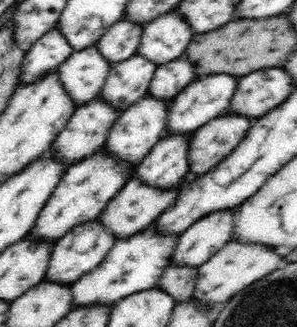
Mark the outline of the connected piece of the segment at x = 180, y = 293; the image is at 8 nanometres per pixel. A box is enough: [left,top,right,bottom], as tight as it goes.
[156,265,197,303]

